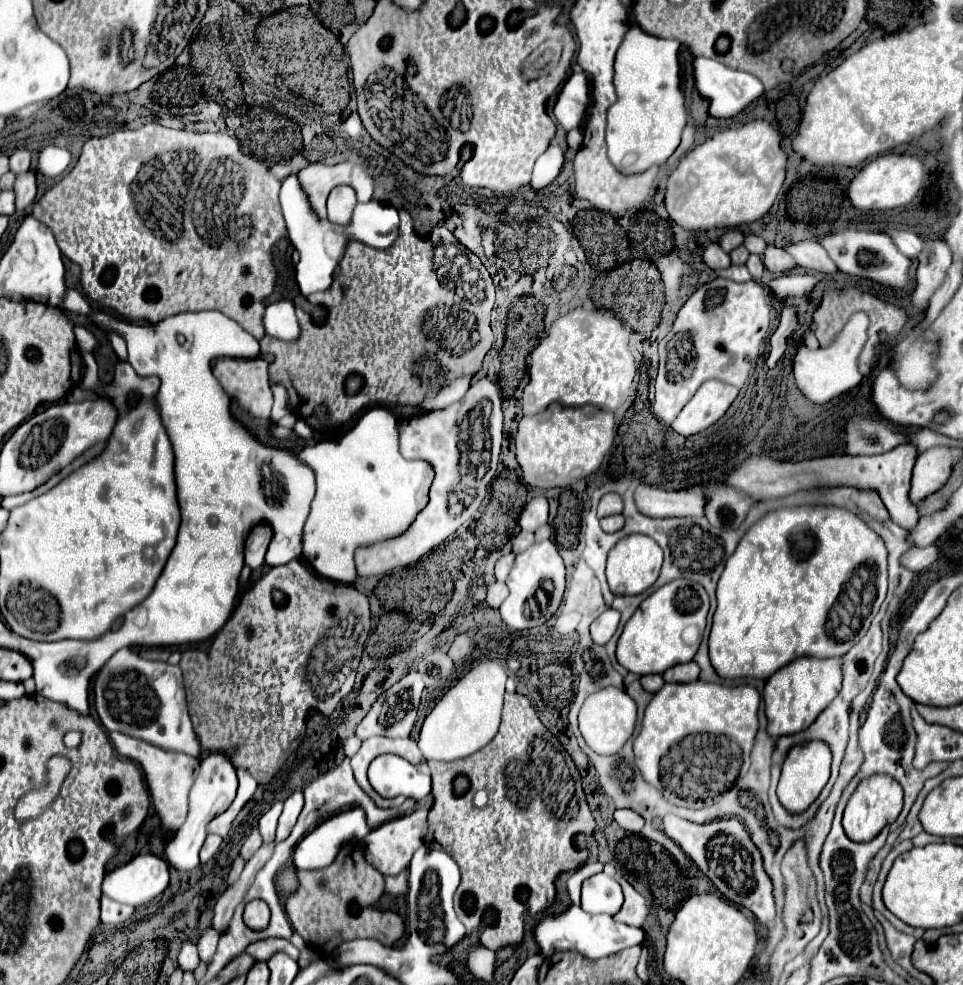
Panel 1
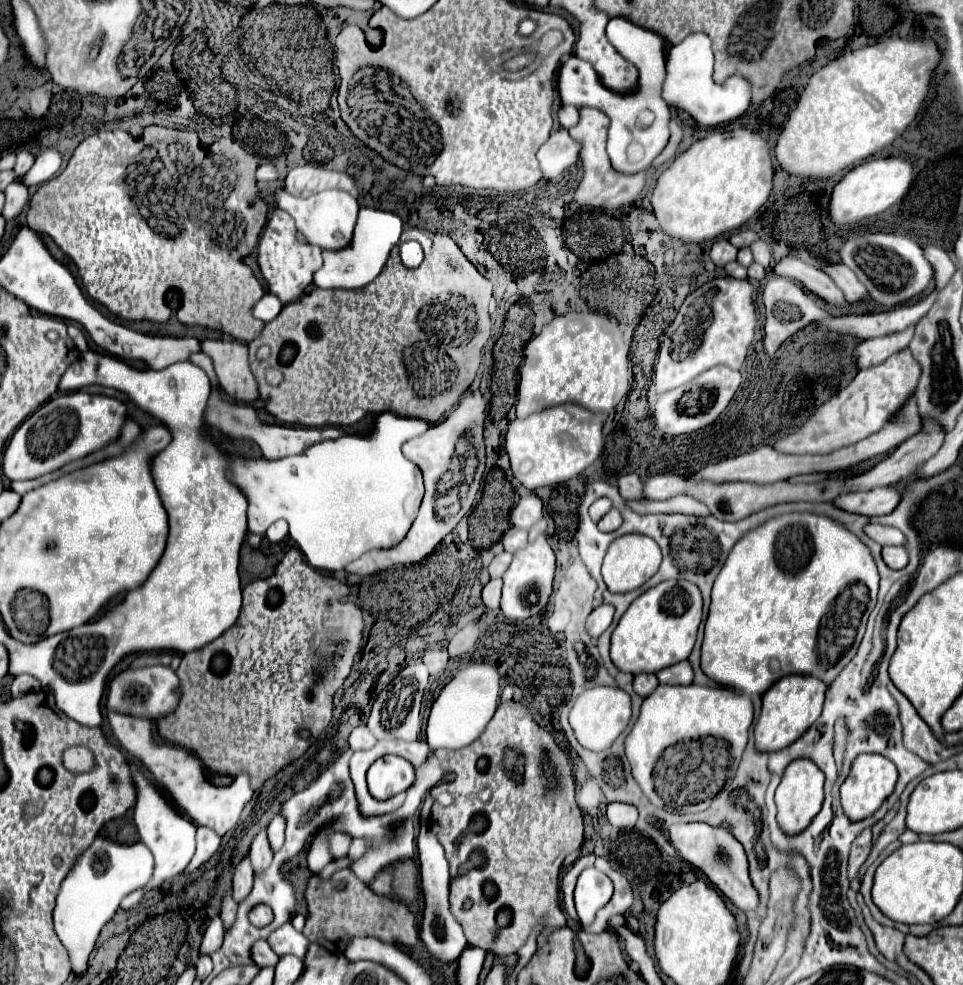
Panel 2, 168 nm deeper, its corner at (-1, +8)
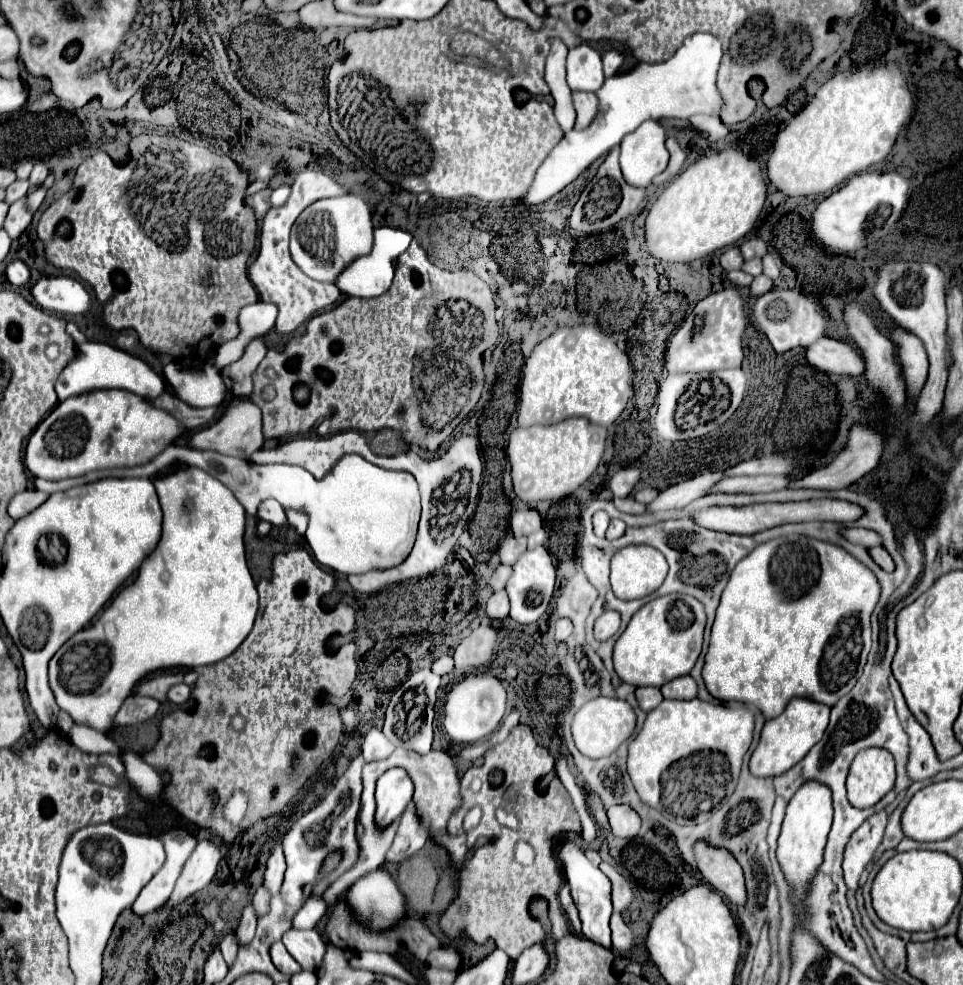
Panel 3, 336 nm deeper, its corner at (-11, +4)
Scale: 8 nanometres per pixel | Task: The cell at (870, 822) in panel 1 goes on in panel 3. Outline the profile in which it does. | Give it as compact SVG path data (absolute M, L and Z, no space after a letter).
M867 749L857 753L847 777L849 803L867 809L879 803L895 787L895 761L885 749Z

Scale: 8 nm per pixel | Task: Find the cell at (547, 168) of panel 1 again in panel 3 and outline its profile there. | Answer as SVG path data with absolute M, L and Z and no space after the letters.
M711 33L689 35L677 53L663 63L639 63L633 71L613 75L605 79L605 85L597 91L599 113L595 121L581 133L565 133L553 147L543 165L539 167L533 185L521 199L525 205L543 203L573 179L577 179L593 161L607 155L609 149L629 133L635 131L647 119L689 119L697 113L721 119L723 99L717 91L717 71L721 63L721 41Z

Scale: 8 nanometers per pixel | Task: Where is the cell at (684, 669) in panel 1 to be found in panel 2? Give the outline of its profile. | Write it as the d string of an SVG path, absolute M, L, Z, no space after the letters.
M689 661L675 663L667 669L661 669L657 673L657 679L661 685L691 685L693 683L693 669Z

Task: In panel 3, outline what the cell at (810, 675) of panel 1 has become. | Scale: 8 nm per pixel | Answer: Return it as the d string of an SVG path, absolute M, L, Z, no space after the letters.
M805 697L791 699L779 717L769 719L765 723L759 745L749 761L751 773L757 777L775 777L785 773L795 763L799 763L807 755L807 751L821 741L829 723L829 711L831 709L827 705L821 705L813 699L805 699Z

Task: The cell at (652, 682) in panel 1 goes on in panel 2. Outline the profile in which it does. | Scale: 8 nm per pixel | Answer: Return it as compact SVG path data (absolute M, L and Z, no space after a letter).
M641 673L641 675L635 675L633 679L633 691L641 697L647 697L655 691L655 687L659 685L657 677L655 675L649 675L649 673Z

